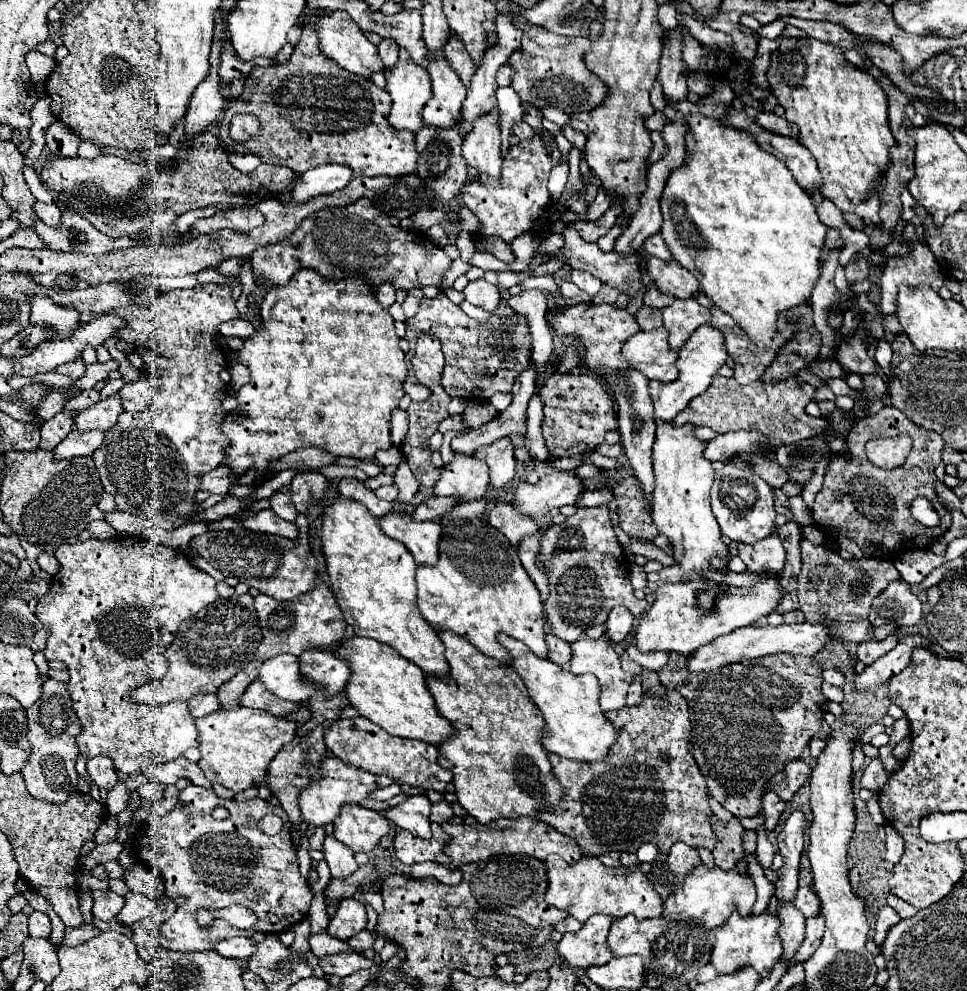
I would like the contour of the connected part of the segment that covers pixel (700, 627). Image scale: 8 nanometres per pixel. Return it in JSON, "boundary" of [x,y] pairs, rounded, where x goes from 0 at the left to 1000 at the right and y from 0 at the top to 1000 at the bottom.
{"boundary":[[[795,583],[791,587],[783,587],[777,591],[750,591],[739,607],[735,618],[723,618],[721,599],[731,593],[733,587],[702,587],[702,589],[684,589],[677,597],[675,614],[663,624],[661,634],[657,638],[659,654],[663,658],[686,656],[686,658],[702,658],[717,660],[721,654],[733,650],[735,646],[754,640],[762,634],[781,630],[787,622],[795,622],[812,601],[810,591],[804,583]]]}

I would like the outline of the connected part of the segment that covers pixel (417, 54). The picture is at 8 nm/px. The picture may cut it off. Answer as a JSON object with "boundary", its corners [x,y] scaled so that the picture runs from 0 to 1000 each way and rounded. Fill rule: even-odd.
{"boundary":[[[417,10],[408,16],[396,16],[394,12],[386,20],[390,26],[388,34],[394,38],[406,38],[411,46],[419,48],[431,65],[440,61],[440,42],[437,42],[437,20],[433,10]]]}

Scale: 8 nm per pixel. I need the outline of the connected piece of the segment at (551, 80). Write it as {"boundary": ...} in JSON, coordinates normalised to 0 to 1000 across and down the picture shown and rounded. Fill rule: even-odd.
{"boundary":[[[531,18],[531,24],[541,30],[539,48],[526,59],[526,67],[533,71],[528,87],[543,105],[553,109],[578,109],[584,115],[601,115],[617,109],[628,97],[628,87],[603,65],[603,54],[609,48],[609,38],[580,38],[557,26],[547,24],[543,18]]]}

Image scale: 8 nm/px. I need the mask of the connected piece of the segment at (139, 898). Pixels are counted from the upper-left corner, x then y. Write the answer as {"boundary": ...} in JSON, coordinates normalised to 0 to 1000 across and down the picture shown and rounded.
{"boundary":[[[131,900],[129,902],[129,914],[127,918],[121,922],[121,930],[135,934],[138,930],[152,926],[160,916],[160,908],[156,908],[150,902],[142,902],[142,900]]]}

